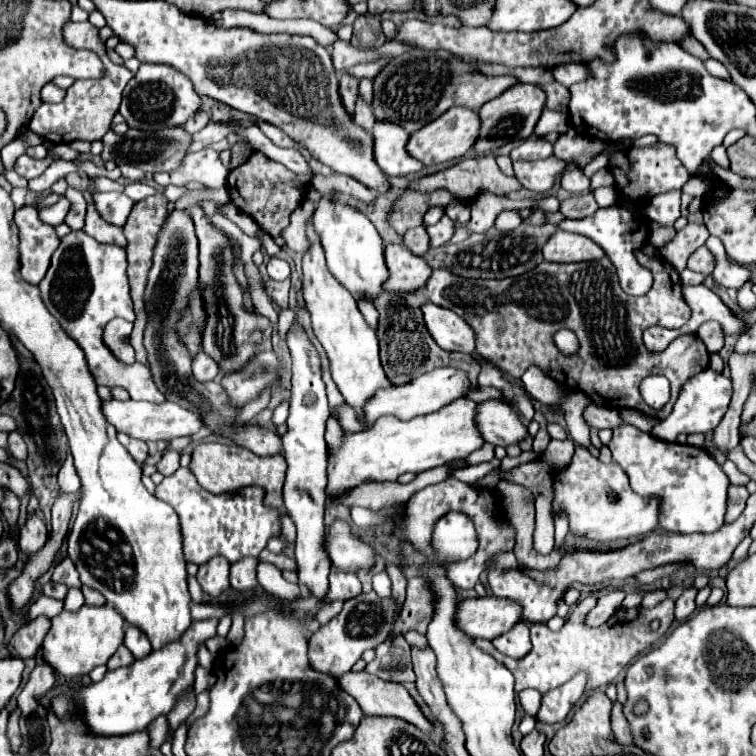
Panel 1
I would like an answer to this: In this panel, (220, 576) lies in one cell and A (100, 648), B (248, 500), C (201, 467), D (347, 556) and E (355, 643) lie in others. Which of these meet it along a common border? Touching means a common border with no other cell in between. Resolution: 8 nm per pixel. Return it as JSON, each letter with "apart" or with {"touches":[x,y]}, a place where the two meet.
{"A":"apart","B":{"touches":[215,556]},"C":"apart","D":"apart","E":"apart"}

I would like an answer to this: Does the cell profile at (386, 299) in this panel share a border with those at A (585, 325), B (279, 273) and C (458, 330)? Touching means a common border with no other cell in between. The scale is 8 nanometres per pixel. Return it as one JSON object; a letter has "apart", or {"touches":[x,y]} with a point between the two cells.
{"A":{"touches":[426,294]},"B":"apart","C":{"touches":[435,340]}}

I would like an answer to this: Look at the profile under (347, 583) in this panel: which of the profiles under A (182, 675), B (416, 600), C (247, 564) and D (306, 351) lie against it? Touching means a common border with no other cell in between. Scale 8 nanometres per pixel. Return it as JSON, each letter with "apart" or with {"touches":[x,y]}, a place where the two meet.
{"A":"apart","B":"apart","C":"apart","D":{"touches":[328,585]}}

